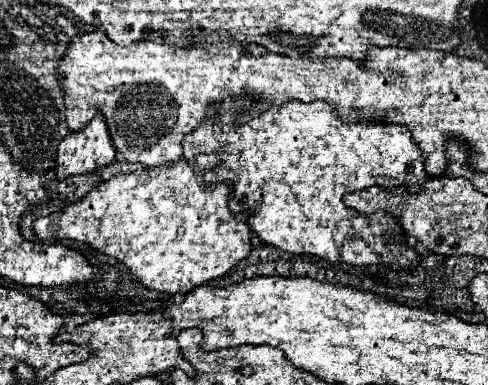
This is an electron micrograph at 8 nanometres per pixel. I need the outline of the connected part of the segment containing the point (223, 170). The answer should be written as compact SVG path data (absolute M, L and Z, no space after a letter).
M224 100L218 108L218 118L204 120L194 132L190 132L184 144L184 158L192 160L198 154L218 154L222 164L212 172L212 184L217 176L229 174L232 182L230 212L248 214L248 226L258 234L260 242L274 246L290 254L308 254L324 258L332 264L344 262L350 266L372 266L386 264L392 270L414 270L420 264L420 254L406 240L400 240L402 226L388 212L376 212L372 216L362 216L348 210L344 204L346 192L364 190L368 186L380 186L384 190L404 186L408 192L420 192L428 174L424 170L424 156L410 132L404 126L380 124L380 122L358 122L346 124L336 116L336 110L324 102L298 102L292 100L284 106L270 108L264 116L256 116L242 126L232 126L232 112L240 112L244 100Z

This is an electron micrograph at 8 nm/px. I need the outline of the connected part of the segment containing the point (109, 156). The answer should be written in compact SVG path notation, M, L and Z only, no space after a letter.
M96 114L82 130L70 132L58 146L56 176L64 180L74 174L98 170L116 160L116 148L102 114Z

